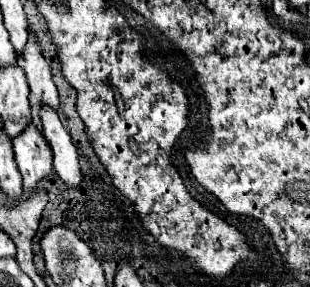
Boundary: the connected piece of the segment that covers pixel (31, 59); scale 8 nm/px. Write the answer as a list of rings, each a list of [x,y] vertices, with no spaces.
[[[30,33],[26,49],[22,53],[16,53],[18,65],[26,71],[28,77],[28,85],[30,85],[30,105],[32,105],[32,123],[42,129],[42,121],[40,121],[40,105],[46,103],[52,109],[58,109],[58,93],[56,93],[56,85],[52,81],[52,71],[50,71],[50,63],[46,61],[46,57],[42,55],[42,45],[38,43],[36,35]]]

